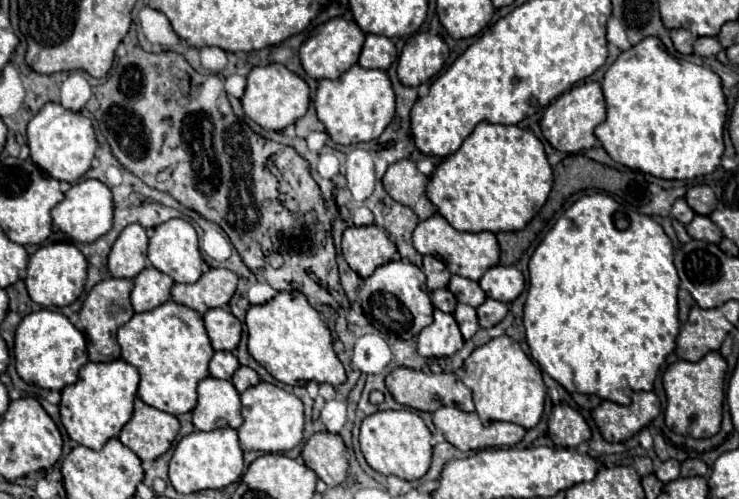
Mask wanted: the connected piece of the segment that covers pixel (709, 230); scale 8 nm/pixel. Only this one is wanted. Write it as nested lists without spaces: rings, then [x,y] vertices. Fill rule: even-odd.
[[[694,216],[694,220],[686,226],[686,232],[688,232],[694,240],[702,240],[702,242],[718,244],[718,242],[722,240],[720,228],[718,228],[708,216]]]

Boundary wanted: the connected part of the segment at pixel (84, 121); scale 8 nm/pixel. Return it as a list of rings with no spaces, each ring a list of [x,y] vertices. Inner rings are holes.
[[[54,102],[40,108],[40,112],[28,122],[26,138],[30,146],[30,158],[52,178],[66,180],[70,184],[74,184],[90,168],[90,162],[98,148],[92,122],[86,116],[68,112]]]

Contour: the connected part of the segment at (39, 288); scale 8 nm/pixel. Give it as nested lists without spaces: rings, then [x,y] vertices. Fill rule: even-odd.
[[[58,242],[58,244],[46,244],[40,246],[28,260],[26,268],[26,290],[30,298],[44,306],[44,308],[64,308],[72,304],[84,290],[86,282],[86,260],[82,252],[68,242]]]

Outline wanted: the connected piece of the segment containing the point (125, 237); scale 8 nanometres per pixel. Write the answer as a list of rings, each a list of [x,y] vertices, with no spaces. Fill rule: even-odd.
[[[128,224],[108,254],[108,270],[114,278],[134,278],[148,266],[148,236],[140,224]]]

